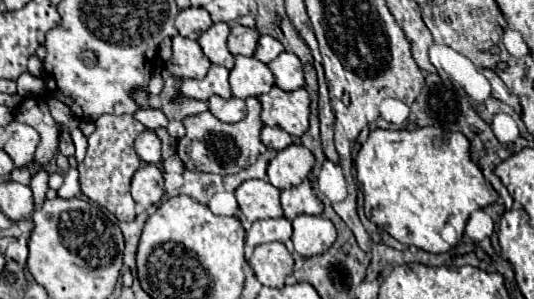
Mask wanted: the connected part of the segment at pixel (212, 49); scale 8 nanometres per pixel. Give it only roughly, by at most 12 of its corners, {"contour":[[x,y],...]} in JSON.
{"contour":[[212,24],[200,38],[210,62],[234,66],[234,56],[226,48],[230,26]]}

